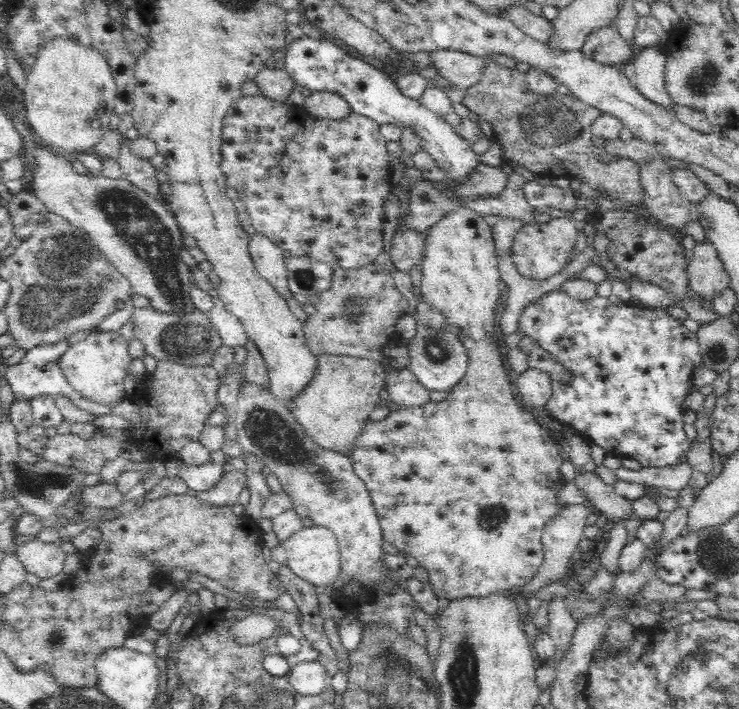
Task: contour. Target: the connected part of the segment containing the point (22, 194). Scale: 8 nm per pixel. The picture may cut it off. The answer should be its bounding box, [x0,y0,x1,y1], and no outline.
[8,190,49,240]

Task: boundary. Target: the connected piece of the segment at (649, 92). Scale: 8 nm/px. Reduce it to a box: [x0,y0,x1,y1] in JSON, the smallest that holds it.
[620,46,675,107]

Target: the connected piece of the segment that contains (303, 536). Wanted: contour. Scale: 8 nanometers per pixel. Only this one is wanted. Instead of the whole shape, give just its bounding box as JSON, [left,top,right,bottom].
[281,525,340,589]

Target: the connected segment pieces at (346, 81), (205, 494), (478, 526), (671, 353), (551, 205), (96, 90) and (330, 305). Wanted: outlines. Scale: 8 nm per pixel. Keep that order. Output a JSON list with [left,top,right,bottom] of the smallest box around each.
[[283,34,480,183],[195,470,247,507],[351,206,567,600],[517,288,703,468],[523,179,580,211],[23,36,117,152],[303,263,409,362]]

